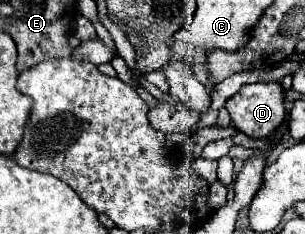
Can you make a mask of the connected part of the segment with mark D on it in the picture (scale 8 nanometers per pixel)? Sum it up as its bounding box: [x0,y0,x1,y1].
[225,83,287,139]

